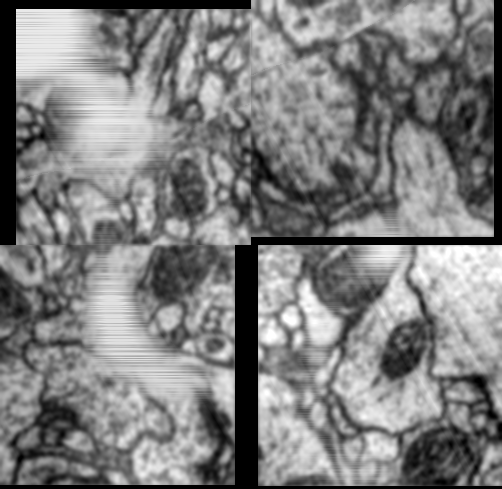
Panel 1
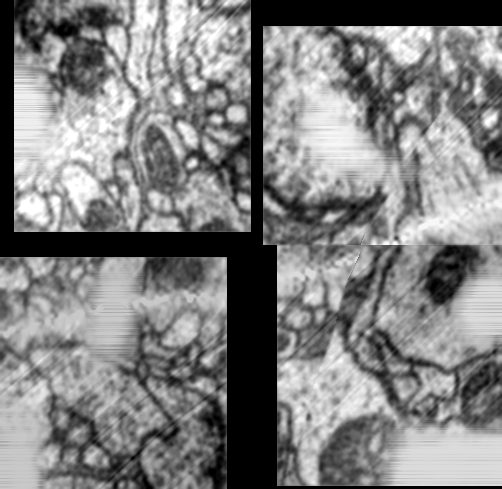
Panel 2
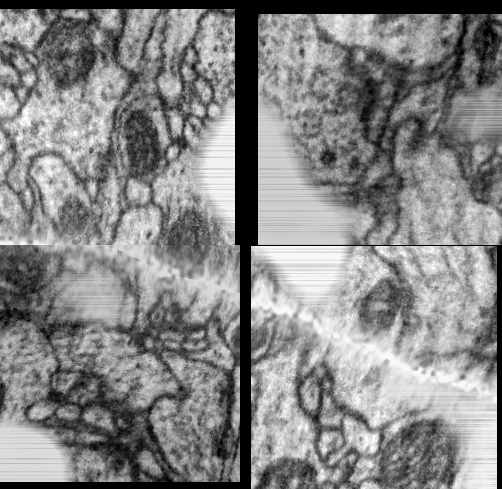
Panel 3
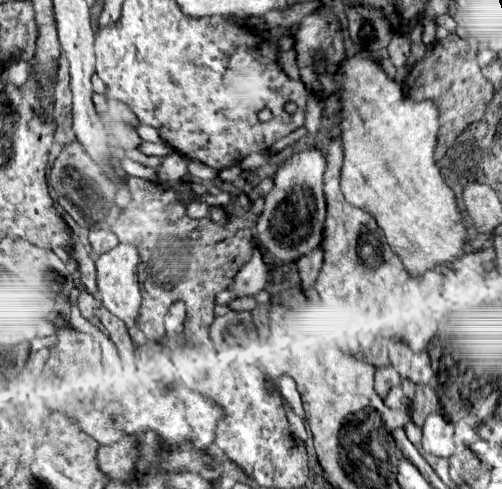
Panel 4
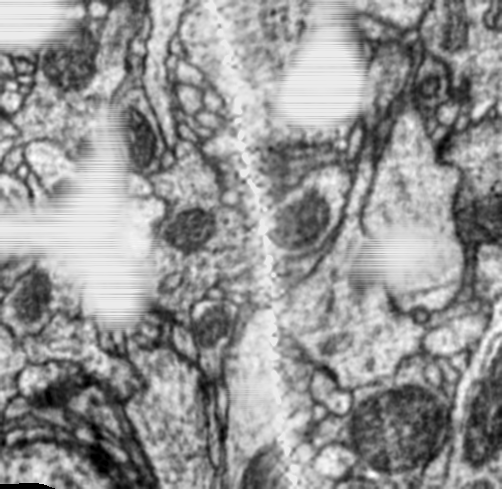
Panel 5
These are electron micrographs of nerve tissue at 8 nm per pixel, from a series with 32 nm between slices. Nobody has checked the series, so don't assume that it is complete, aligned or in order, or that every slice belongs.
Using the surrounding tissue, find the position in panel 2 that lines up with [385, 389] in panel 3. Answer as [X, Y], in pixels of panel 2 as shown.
[446, 337]

